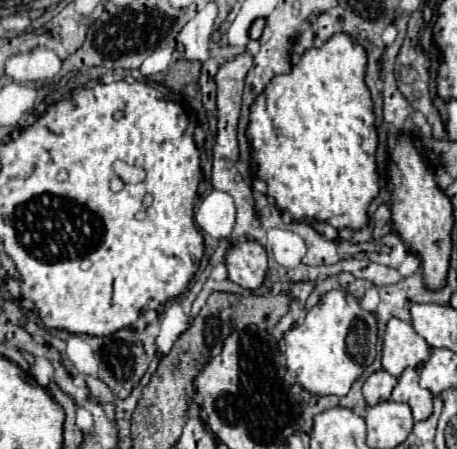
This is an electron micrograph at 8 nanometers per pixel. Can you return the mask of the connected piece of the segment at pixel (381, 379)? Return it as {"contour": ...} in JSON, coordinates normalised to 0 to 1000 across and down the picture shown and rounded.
{"contour":[[[827,824],[818,833],[810,833],[792,860],[792,878],[801,886],[801,900],[818,904],[827,895],[840,895],[853,886],[858,864],[867,860],[867,842],[858,833],[849,833],[845,824]]]}

